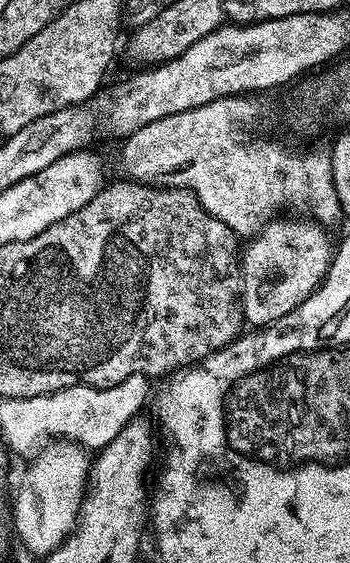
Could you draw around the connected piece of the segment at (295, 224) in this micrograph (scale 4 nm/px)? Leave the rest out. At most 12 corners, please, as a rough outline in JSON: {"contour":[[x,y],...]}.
{"contour":[[276,216],[242,246],[248,326],[289,315],[327,276],[333,241]]}

